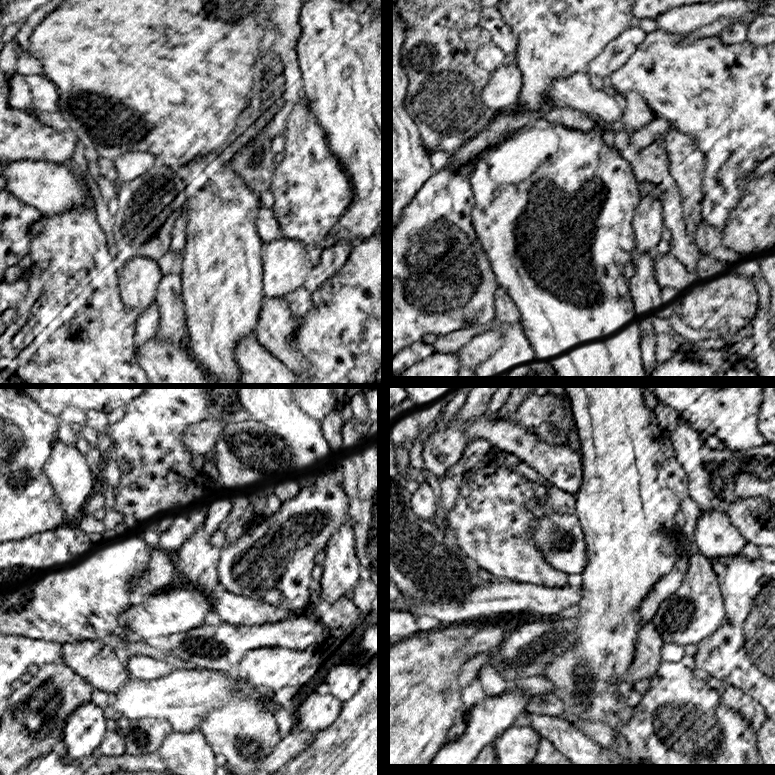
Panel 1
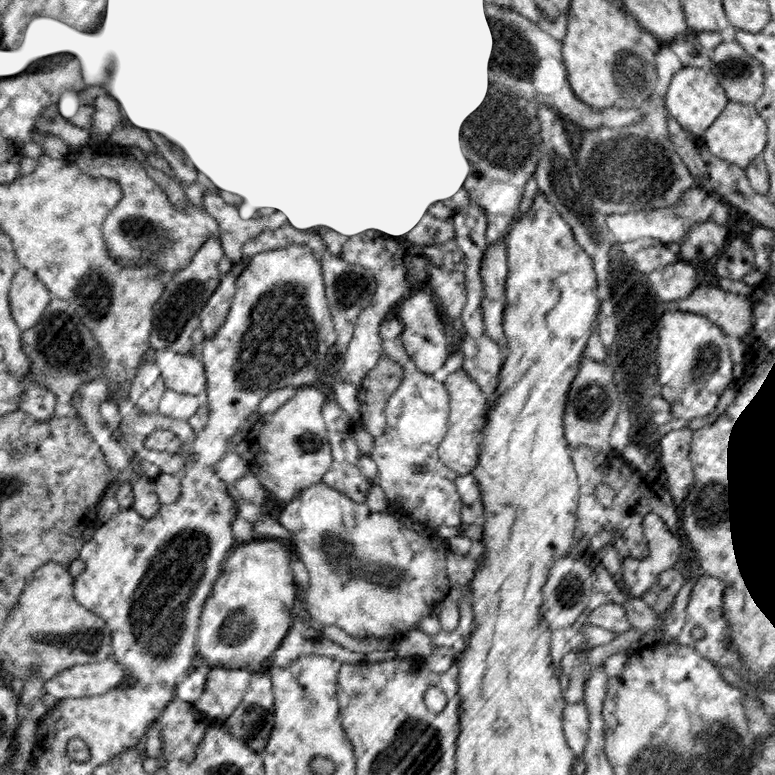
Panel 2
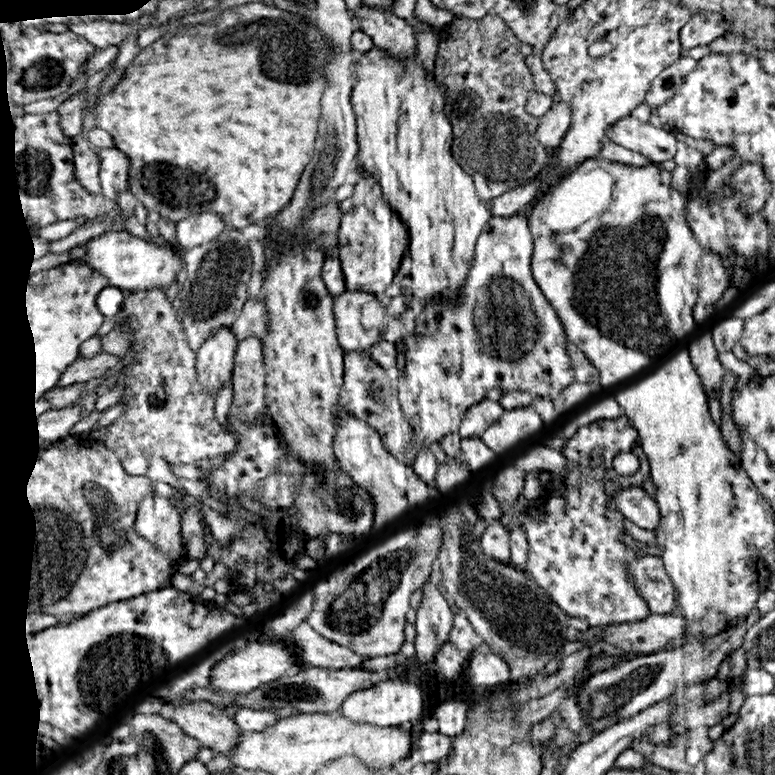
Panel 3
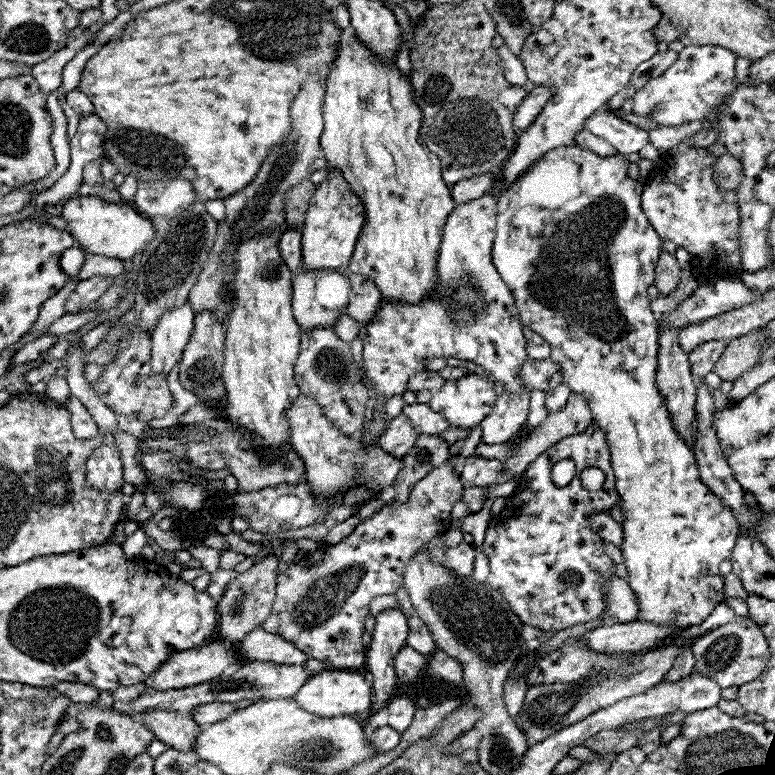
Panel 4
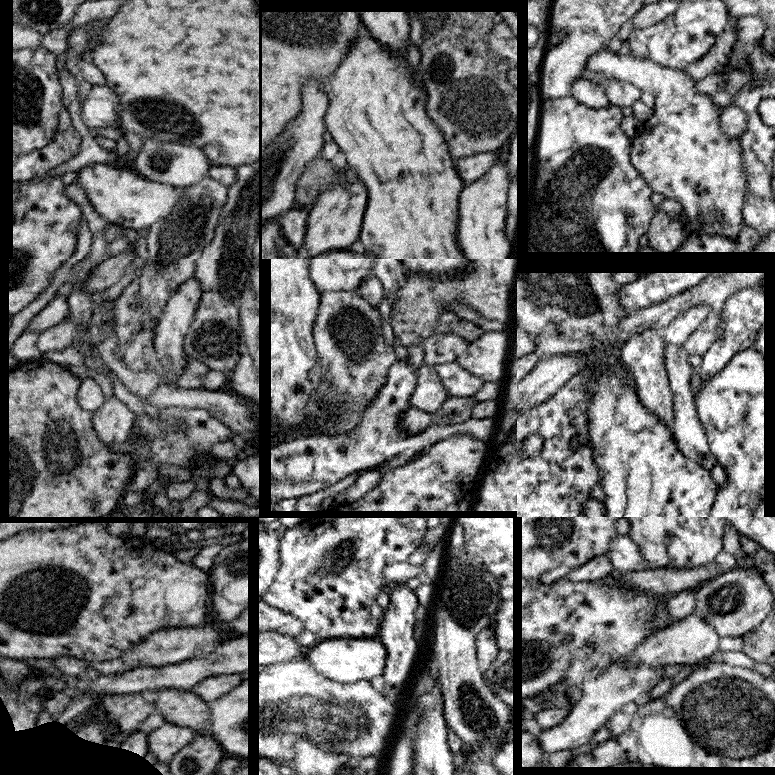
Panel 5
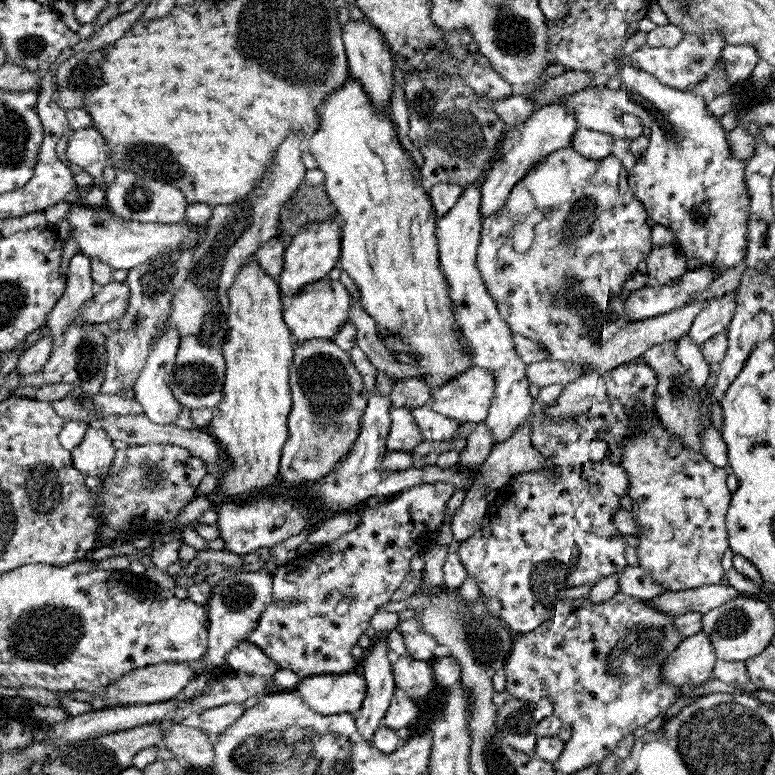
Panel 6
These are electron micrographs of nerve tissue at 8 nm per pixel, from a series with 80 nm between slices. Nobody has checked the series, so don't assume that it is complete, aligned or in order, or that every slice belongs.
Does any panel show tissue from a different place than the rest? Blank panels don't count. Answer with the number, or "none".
2

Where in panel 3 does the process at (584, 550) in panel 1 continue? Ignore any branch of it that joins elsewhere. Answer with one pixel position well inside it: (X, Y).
(649, 573)

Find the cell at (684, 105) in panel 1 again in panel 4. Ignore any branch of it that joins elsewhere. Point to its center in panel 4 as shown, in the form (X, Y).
(752, 119)

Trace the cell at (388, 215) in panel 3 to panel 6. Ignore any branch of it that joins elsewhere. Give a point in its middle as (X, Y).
(313, 255)

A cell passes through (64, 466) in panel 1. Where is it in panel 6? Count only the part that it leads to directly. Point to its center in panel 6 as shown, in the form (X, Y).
(92, 458)

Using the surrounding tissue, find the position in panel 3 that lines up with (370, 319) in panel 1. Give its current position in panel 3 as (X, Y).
(454, 368)

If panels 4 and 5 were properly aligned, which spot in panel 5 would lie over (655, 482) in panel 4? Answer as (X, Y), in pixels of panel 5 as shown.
(632, 453)

